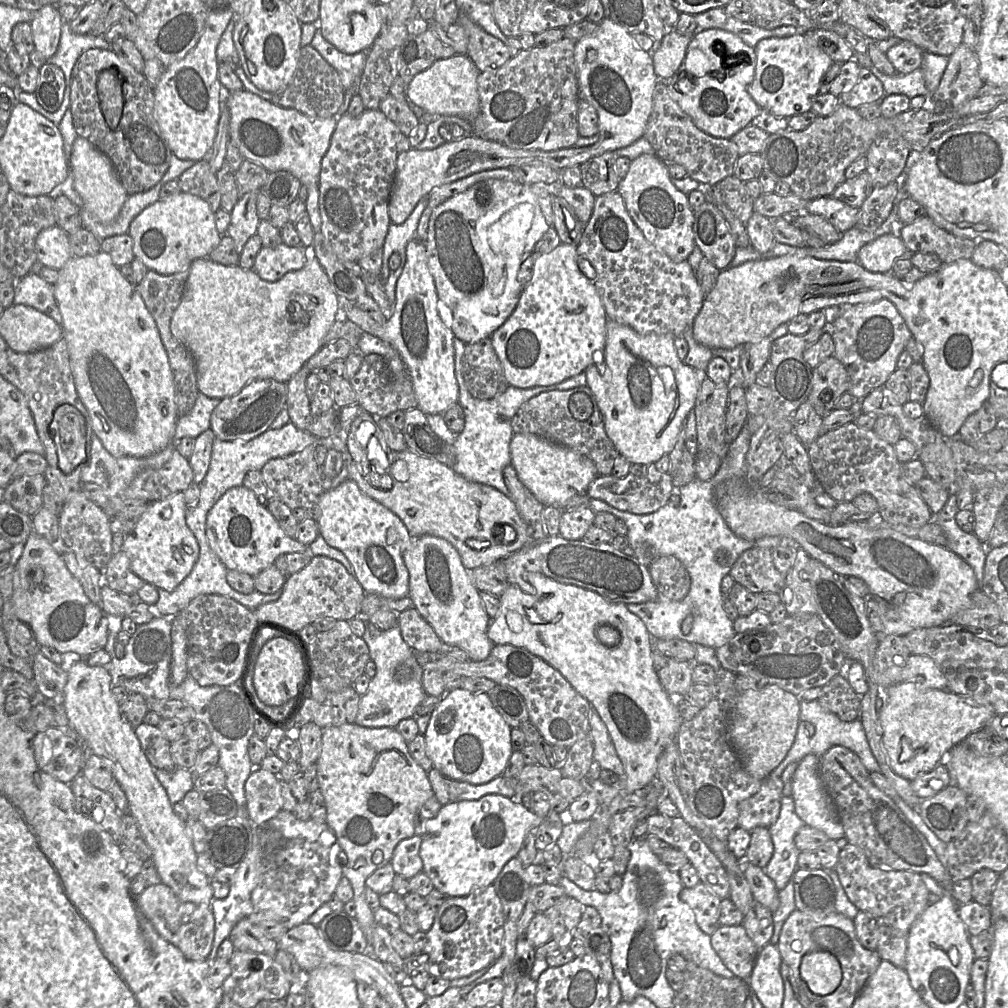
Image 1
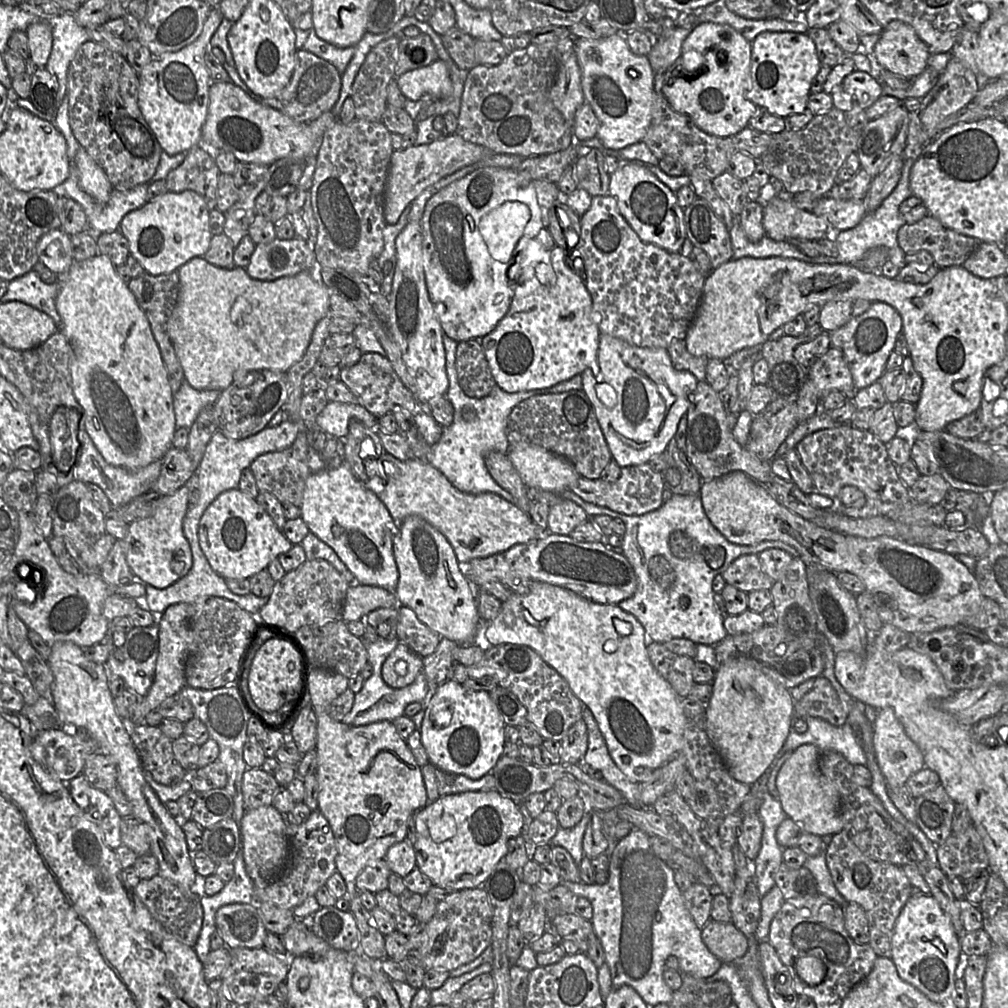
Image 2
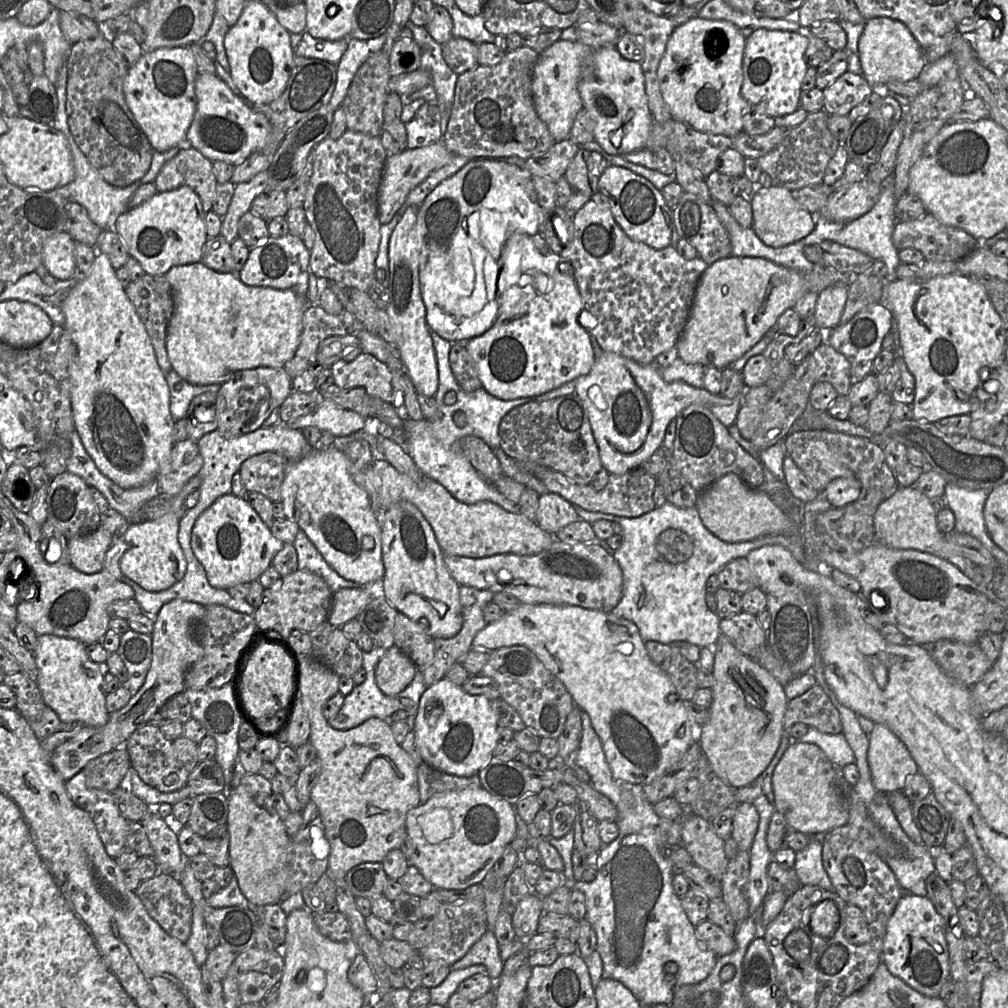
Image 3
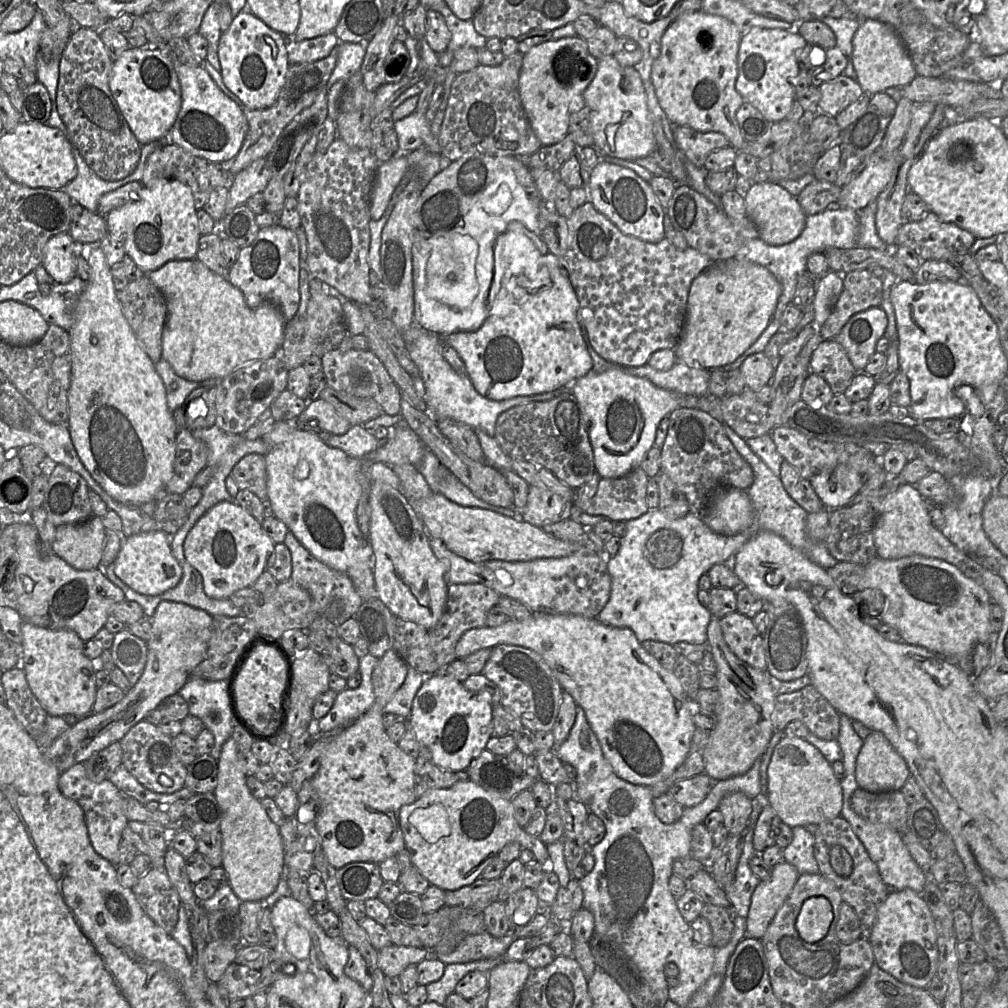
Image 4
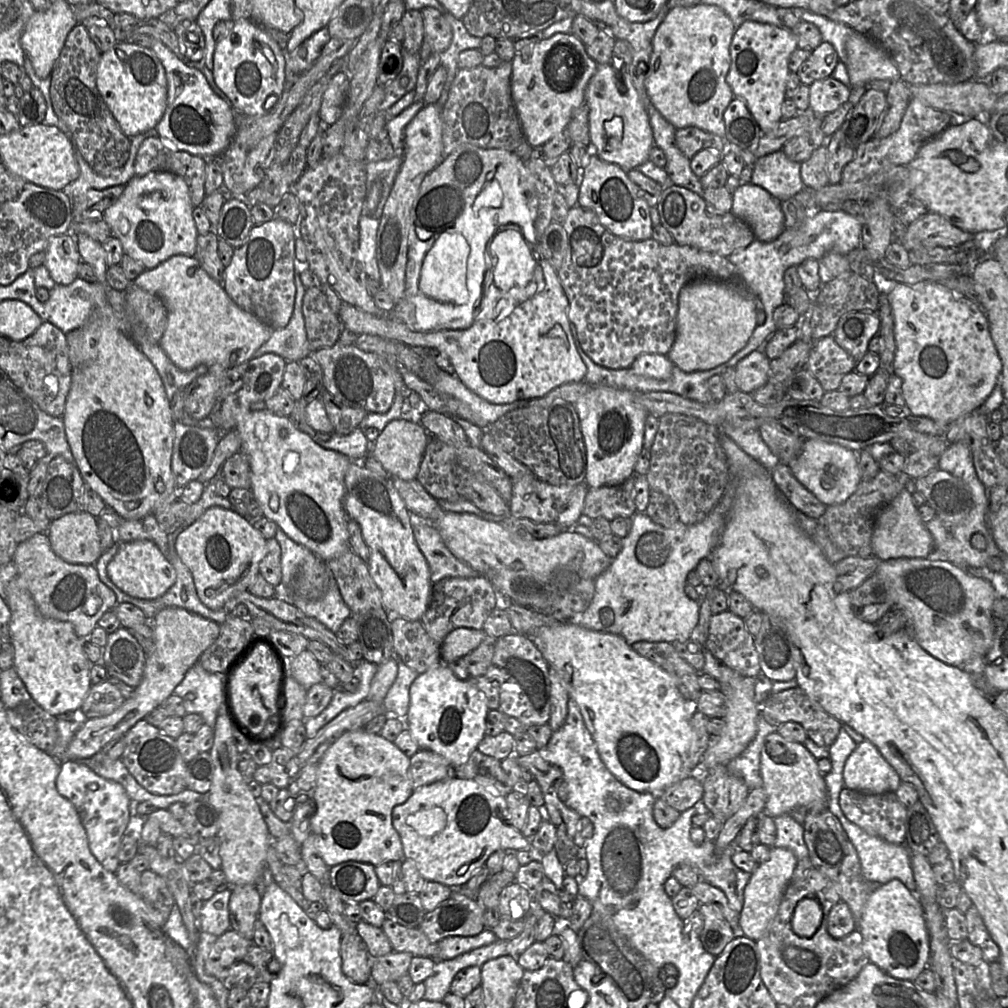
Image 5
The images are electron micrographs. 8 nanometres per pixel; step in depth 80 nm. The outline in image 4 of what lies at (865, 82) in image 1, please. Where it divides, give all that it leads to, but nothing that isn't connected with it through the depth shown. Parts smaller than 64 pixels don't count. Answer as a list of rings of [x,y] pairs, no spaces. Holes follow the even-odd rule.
[[[844,75],[837,76],[818,88],[821,93],[818,113],[834,118],[850,104],[867,95],[856,80]]]

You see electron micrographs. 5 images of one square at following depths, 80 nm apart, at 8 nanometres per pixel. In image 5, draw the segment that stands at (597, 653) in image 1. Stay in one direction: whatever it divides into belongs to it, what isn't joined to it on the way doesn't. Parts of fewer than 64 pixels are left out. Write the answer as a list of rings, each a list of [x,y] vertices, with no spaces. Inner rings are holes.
[[[575,621],[541,627],[530,638],[549,666],[564,680],[569,697],[577,703],[595,741],[601,761],[618,781],[637,792],[659,794],[692,775],[691,717],[695,708],[683,697],[671,675],[636,653],[622,636],[593,631]],[[456,628],[452,630],[440,645],[441,662],[448,664],[465,657],[476,649],[488,636],[482,630]]]

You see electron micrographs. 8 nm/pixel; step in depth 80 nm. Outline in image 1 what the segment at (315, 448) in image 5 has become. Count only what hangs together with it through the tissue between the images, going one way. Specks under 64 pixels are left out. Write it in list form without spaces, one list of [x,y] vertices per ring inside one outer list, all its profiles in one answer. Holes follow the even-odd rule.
[[[350,478],[327,490],[313,512],[320,535],[328,545],[347,557],[353,566],[354,576],[366,593],[393,599],[408,596],[409,573],[403,553],[411,545],[413,537],[395,513],[363,493]]]

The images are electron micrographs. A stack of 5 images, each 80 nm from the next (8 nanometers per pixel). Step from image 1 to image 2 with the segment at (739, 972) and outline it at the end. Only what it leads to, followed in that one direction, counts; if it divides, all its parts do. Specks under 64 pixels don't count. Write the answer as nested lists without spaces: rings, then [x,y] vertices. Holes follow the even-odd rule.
[[[710,920],[701,929],[701,937],[709,951],[722,963],[733,963],[748,950],[748,939],[732,923]]]

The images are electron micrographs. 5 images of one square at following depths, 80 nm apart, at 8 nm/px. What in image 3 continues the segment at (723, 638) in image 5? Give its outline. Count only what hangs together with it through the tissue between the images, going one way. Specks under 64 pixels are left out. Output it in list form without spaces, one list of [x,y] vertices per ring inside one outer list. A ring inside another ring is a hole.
[[[741,612],[720,620],[722,636],[745,656],[766,644],[766,631],[761,628],[755,615]]]

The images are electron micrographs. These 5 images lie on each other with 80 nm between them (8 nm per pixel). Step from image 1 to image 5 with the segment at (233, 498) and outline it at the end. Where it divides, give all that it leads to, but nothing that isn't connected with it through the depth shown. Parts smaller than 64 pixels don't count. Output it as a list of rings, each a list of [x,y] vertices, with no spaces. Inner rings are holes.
[[[218,506],[208,509],[177,536],[175,550],[193,576],[199,599],[208,608],[220,610],[233,596],[247,591],[250,584],[259,575],[259,565],[267,554],[266,541],[267,539],[241,515]]]

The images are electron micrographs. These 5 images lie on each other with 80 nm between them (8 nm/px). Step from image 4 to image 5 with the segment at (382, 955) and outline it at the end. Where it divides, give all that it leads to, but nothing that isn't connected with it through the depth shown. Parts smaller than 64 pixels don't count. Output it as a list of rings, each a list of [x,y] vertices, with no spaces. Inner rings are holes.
[[[391,951],[390,953],[371,958],[370,980],[375,986],[388,981],[396,981],[408,972],[414,956],[408,952]]]

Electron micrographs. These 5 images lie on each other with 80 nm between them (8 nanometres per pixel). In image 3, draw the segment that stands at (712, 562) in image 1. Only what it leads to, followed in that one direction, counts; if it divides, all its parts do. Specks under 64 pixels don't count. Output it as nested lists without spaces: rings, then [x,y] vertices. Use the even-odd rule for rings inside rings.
[[[763,469],[764,481],[757,488],[767,494],[795,523],[799,534],[769,534],[740,543],[724,542],[711,533],[699,517],[697,507],[678,508],[669,502],[636,518],[626,518],[601,512],[590,512],[575,506],[580,520],[594,523],[608,520],[620,523],[623,529],[622,545],[613,552],[621,568],[623,590],[620,601],[611,613],[633,622],[644,642],[655,641],[670,645],[684,641],[700,648],[713,648],[722,636],[720,617],[712,612],[705,601],[706,582],[729,562],[746,557],[749,552],[765,545],[780,545],[789,550],[800,562],[819,564],[820,569],[833,570],[817,556],[809,556],[801,538],[804,503],[797,500],[784,481]]]

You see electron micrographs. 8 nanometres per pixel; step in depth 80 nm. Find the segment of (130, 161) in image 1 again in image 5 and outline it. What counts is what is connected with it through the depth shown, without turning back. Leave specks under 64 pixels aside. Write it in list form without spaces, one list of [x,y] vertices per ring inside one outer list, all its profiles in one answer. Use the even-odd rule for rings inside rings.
[[[83,24],[74,26],[49,76],[50,99],[56,115],[72,133],[78,150],[93,171],[101,176],[114,176],[119,174],[129,158],[130,138],[121,130],[97,88],[96,75],[101,55],[86,27]]]

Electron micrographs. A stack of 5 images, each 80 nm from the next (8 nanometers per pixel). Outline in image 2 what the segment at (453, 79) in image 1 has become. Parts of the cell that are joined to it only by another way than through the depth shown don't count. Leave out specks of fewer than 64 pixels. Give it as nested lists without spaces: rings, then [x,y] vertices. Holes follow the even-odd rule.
[[[439,59],[426,67],[406,72],[395,80],[408,100],[422,100],[425,95],[445,99],[453,92],[447,64]]]

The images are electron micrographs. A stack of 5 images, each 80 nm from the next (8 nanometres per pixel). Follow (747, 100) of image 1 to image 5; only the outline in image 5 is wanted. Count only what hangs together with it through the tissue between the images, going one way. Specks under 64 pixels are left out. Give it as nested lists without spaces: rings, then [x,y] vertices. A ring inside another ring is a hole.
[[[699,3],[692,7],[670,9],[654,35],[649,69],[644,85],[655,108],[676,129],[697,127],[716,134],[724,140],[725,151],[735,151],[742,156],[745,166],[754,168],[758,159],[750,149],[742,149],[725,140],[723,115],[735,97],[726,82],[726,76],[731,65],[730,44],[735,31],[735,25],[730,17],[716,5]]]

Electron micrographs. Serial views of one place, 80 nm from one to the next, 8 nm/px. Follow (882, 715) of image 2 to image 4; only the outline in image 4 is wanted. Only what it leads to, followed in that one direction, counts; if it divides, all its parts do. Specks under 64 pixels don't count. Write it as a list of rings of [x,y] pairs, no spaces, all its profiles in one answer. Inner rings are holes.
[[[872,731],[857,755],[855,779],[862,790],[880,793],[900,791],[910,778],[905,759],[885,735]]]

